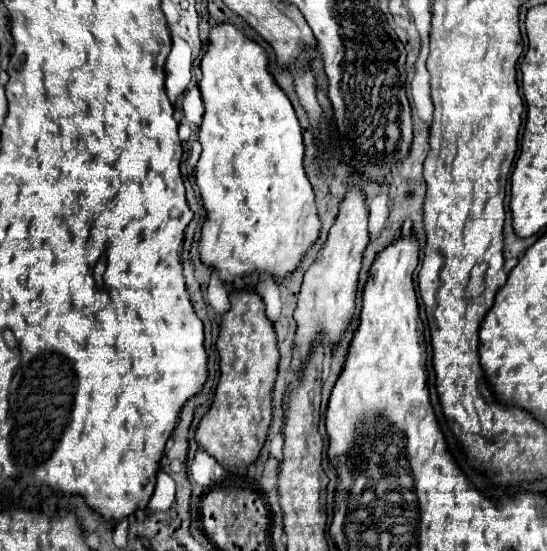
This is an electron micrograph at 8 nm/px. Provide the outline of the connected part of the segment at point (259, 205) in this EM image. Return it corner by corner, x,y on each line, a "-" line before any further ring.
226,21
226,23
220,23
220,25
210,29
208,51
204,53
202,63
200,63
202,79
198,83
200,93
202,93
202,101
204,101
204,117
202,117
202,123
200,123
200,129
198,129
202,155
200,155
198,165
196,165
196,183
198,183
200,195
202,195
206,213
208,213
208,219
206,219
204,227
202,227
202,237
200,237
200,255
202,255
204,263
208,263
210,267
214,267
220,273
224,283
232,281
238,275
246,275
246,273
252,273
252,271
258,273
258,275
264,271
264,273
274,275
276,279
282,279
282,277
290,275
300,265
300,259
304,257
308,247
318,239
318,233
320,233
320,219
316,215
312,185
310,185
310,181
308,181
308,177
304,173
304,165
302,165
302,159
304,159
302,129
300,129
300,123
296,119
296,113
294,113
288,97
274,83
274,79
272,79
272,75
268,73
266,67
268,67
268,55
264,53
264,49
258,43
254,43
252,39
248,39
236,25

